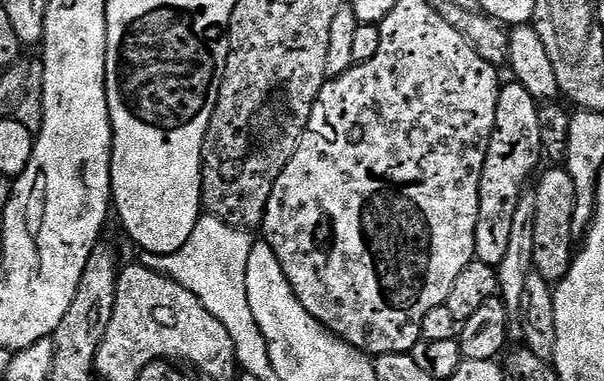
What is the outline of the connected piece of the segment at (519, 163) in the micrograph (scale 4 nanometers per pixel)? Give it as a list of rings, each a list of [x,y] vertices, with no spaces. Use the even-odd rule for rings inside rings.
[[[516,82],[504,83],[499,89],[495,128],[487,142],[487,157],[483,163],[483,173],[479,179],[479,217],[475,231],[475,259],[490,268],[498,269],[505,249],[509,246],[509,234],[513,231],[513,210],[517,208],[521,190],[528,187],[531,171],[535,168],[535,152],[539,148],[539,108],[536,97],[525,86]]]

